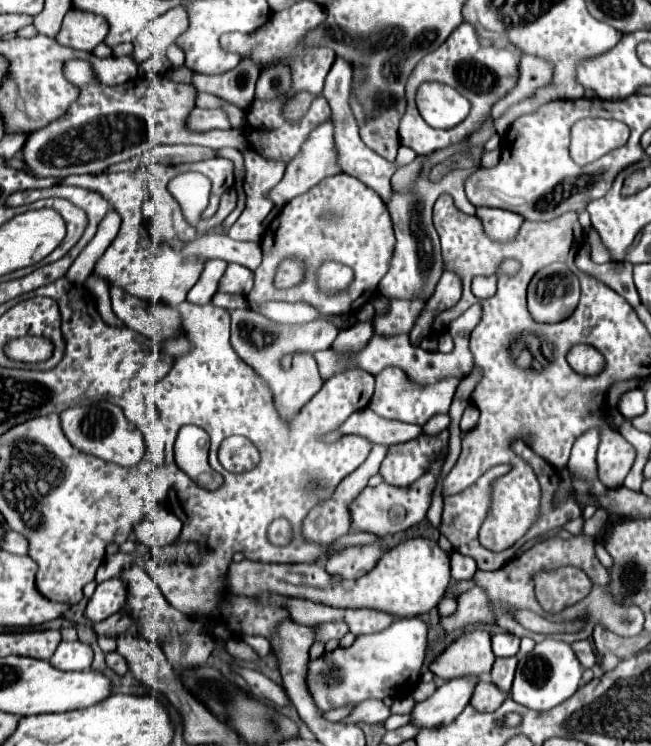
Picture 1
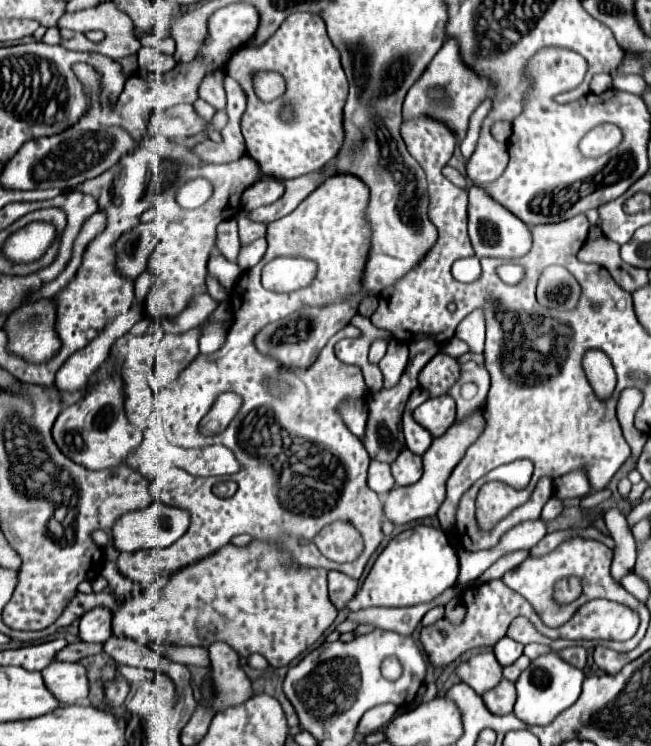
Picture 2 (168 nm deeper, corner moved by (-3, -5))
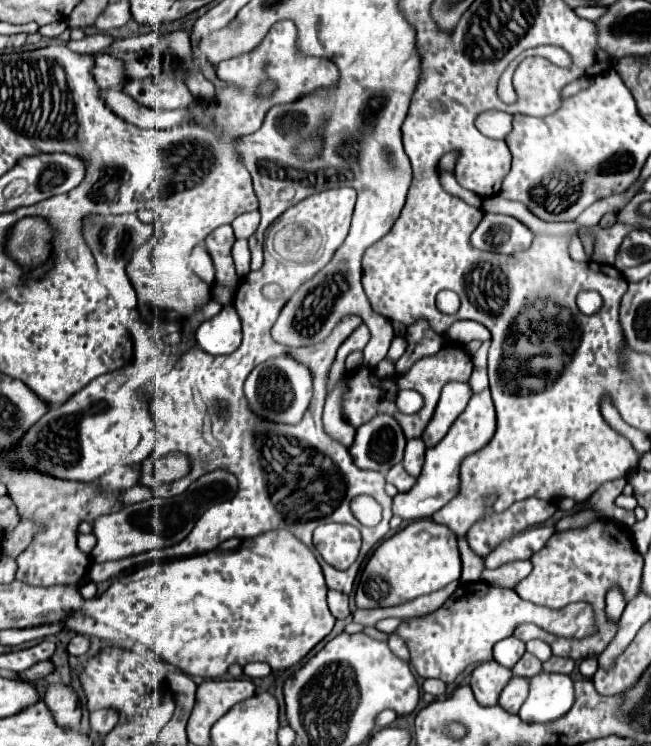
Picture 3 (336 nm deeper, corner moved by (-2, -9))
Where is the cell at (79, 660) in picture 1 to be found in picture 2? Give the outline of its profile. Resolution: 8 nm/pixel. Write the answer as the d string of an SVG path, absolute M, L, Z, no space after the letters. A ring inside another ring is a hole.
M52 662L42 670L42 678L62 704L78 704L88 696L86 668L78 662Z

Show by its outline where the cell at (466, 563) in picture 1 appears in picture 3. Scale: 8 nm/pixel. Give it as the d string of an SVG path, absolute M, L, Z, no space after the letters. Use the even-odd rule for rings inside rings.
M539 526L515 532L513 536L505 538L491 554L487 554L483 558L483 564L485 568L499 568L515 560L529 560L535 552L539 552L545 546L553 532L553 526Z

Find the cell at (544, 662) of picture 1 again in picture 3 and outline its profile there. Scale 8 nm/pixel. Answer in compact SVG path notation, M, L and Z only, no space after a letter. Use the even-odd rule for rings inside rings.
M539 672L529 680L529 696L519 710L523 722L547 724L565 716L575 702L573 680L567 674Z

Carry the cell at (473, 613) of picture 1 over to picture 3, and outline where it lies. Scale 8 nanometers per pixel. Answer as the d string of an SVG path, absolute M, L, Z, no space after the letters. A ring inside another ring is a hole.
M461 582L459 588L447 598L447 602L433 614L421 618L409 618L397 634L405 640L411 652L411 664L423 678L439 678L445 684L453 682L469 664L481 664L493 658L493 646L511 636L517 624L533 622L539 628L561 638L587 638L597 632L595 614L591 604L569 604L561 610L549 610L545 606L521 600L513 590L489 586L489 582Z

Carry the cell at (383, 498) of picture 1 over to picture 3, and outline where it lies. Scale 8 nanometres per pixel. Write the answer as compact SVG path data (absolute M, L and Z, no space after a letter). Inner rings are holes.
M483 390L481 394L471 396L467 408L453 422L447 436L437 446L427 448L425 464L419 474L419 480L415 482L415 486L409 492L397 494L393 498L393 514L399 516L401 520L411 522L411 520L419 520L419 518L431 518L437 510L441 510L457 494L457 486L459 486L457 470L459 470L461 458L481 450L481 446L485 446L485 442L489 442L489 438L493 436L493 430L495 430L495 408L493 408L489 390Z

